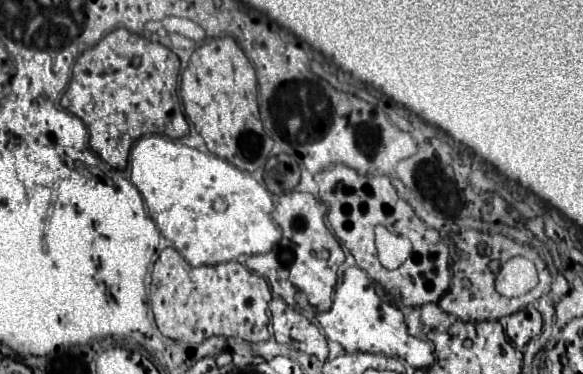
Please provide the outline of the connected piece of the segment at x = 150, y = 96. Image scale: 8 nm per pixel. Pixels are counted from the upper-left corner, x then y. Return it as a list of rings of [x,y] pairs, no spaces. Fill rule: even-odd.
[[[118,28],[112,30],[108,36],[104,36],[96,46],[80,54],[80,58],[74,64],[74,76],[60,104],[64,110],[78,116],[88,126],[92,150],[112,168],[124,170],[128,164],[130,148],[140,136],[166,134],[170,138],[182,138],[188,134],[188,122],[180,110],[180,100],[176,92],[178,72],[180,72],[180,60],[170,48],[162,46],[160,42],[150,42],[124,28]]]

